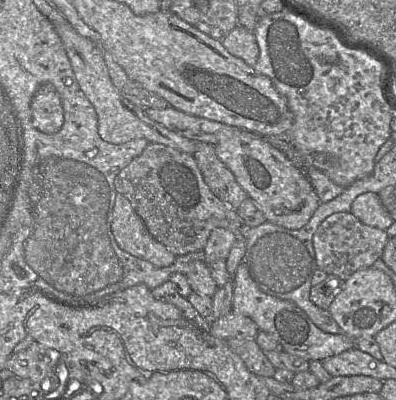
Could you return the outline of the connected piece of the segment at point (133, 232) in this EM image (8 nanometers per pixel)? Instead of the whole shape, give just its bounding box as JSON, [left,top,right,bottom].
[111,193,176,268]

